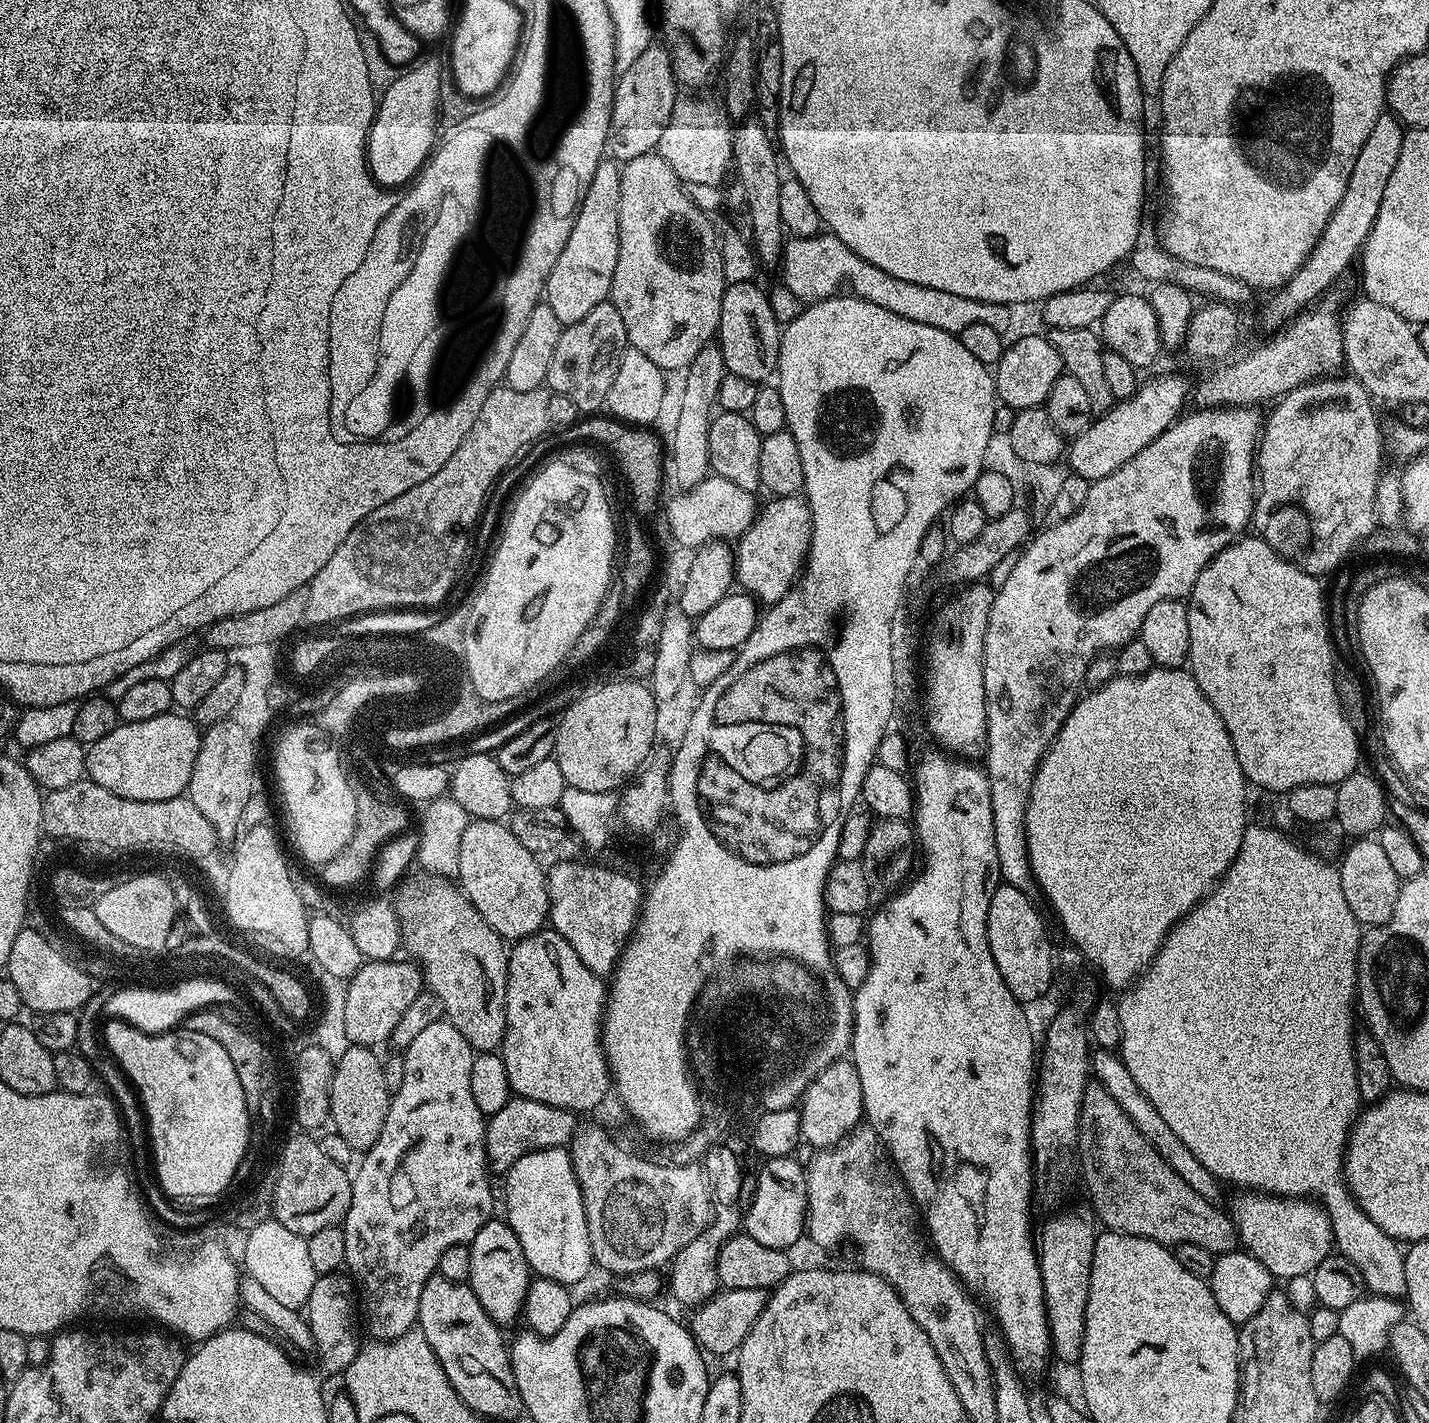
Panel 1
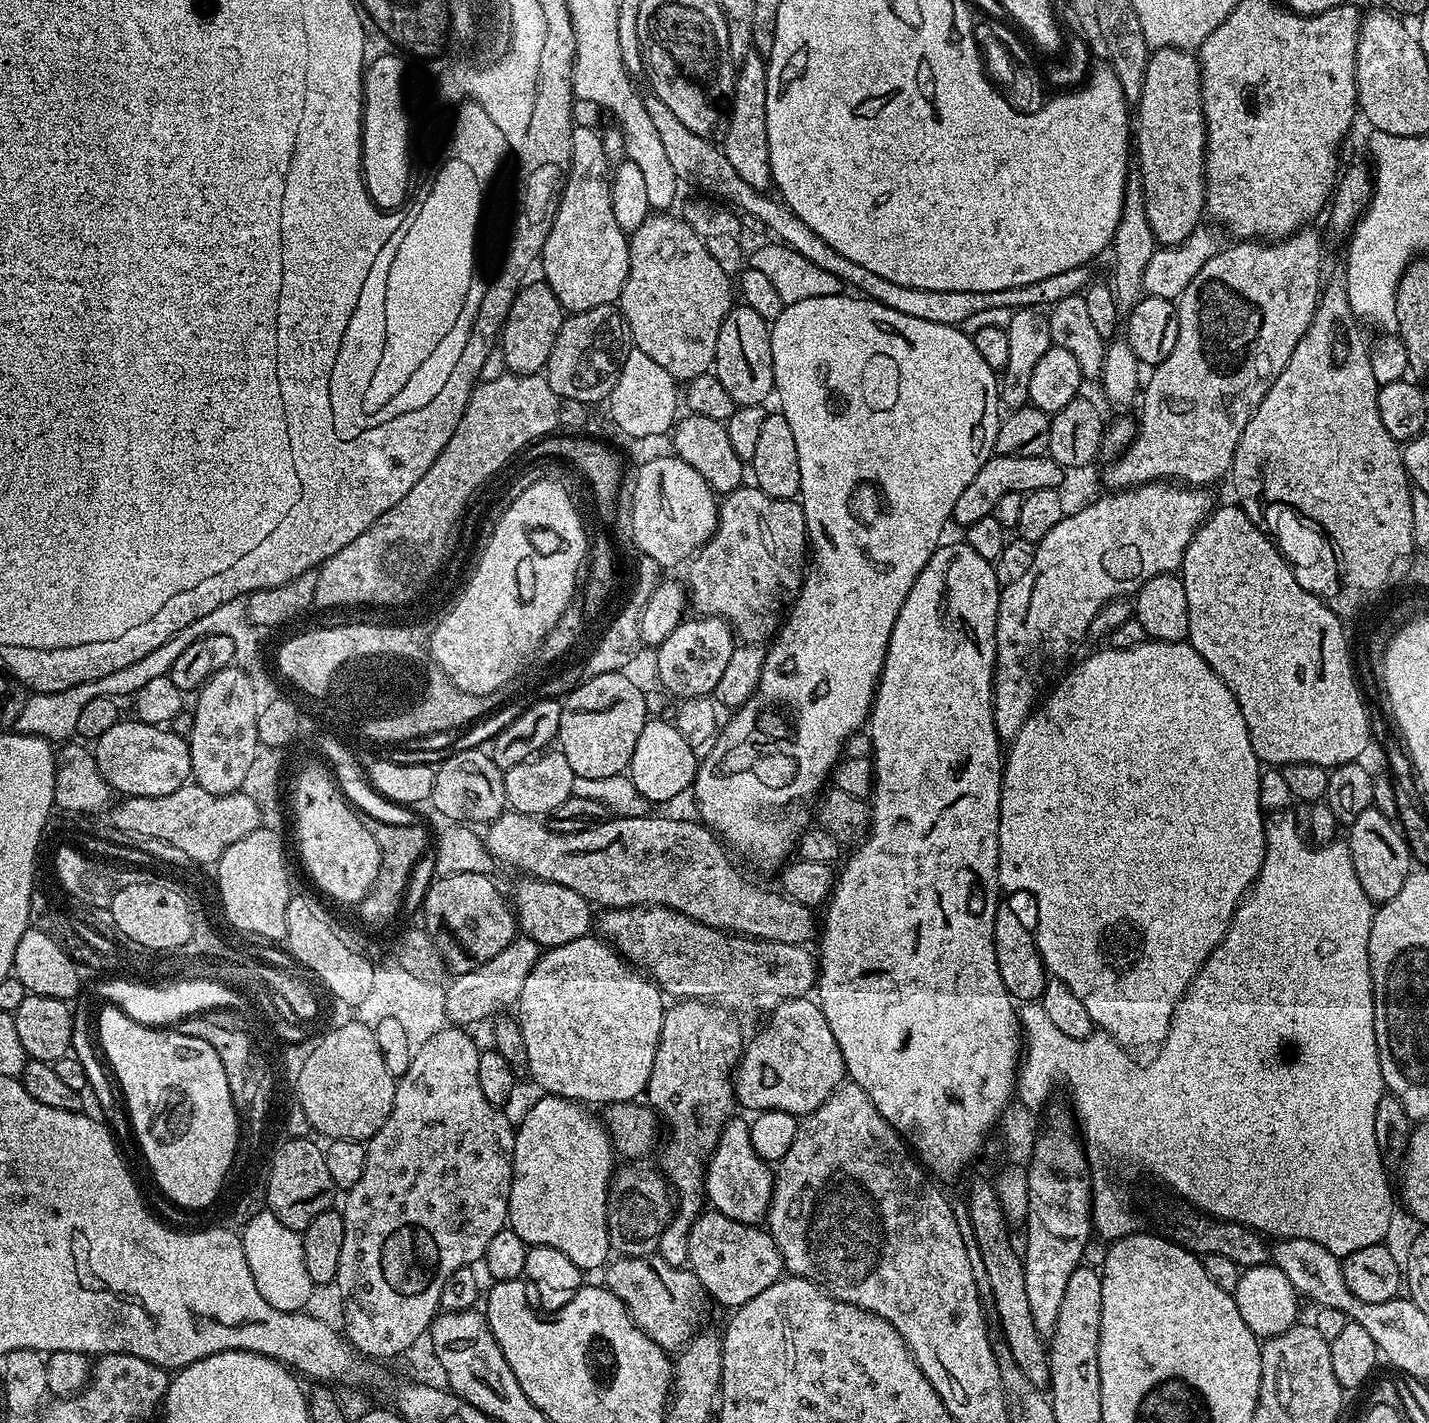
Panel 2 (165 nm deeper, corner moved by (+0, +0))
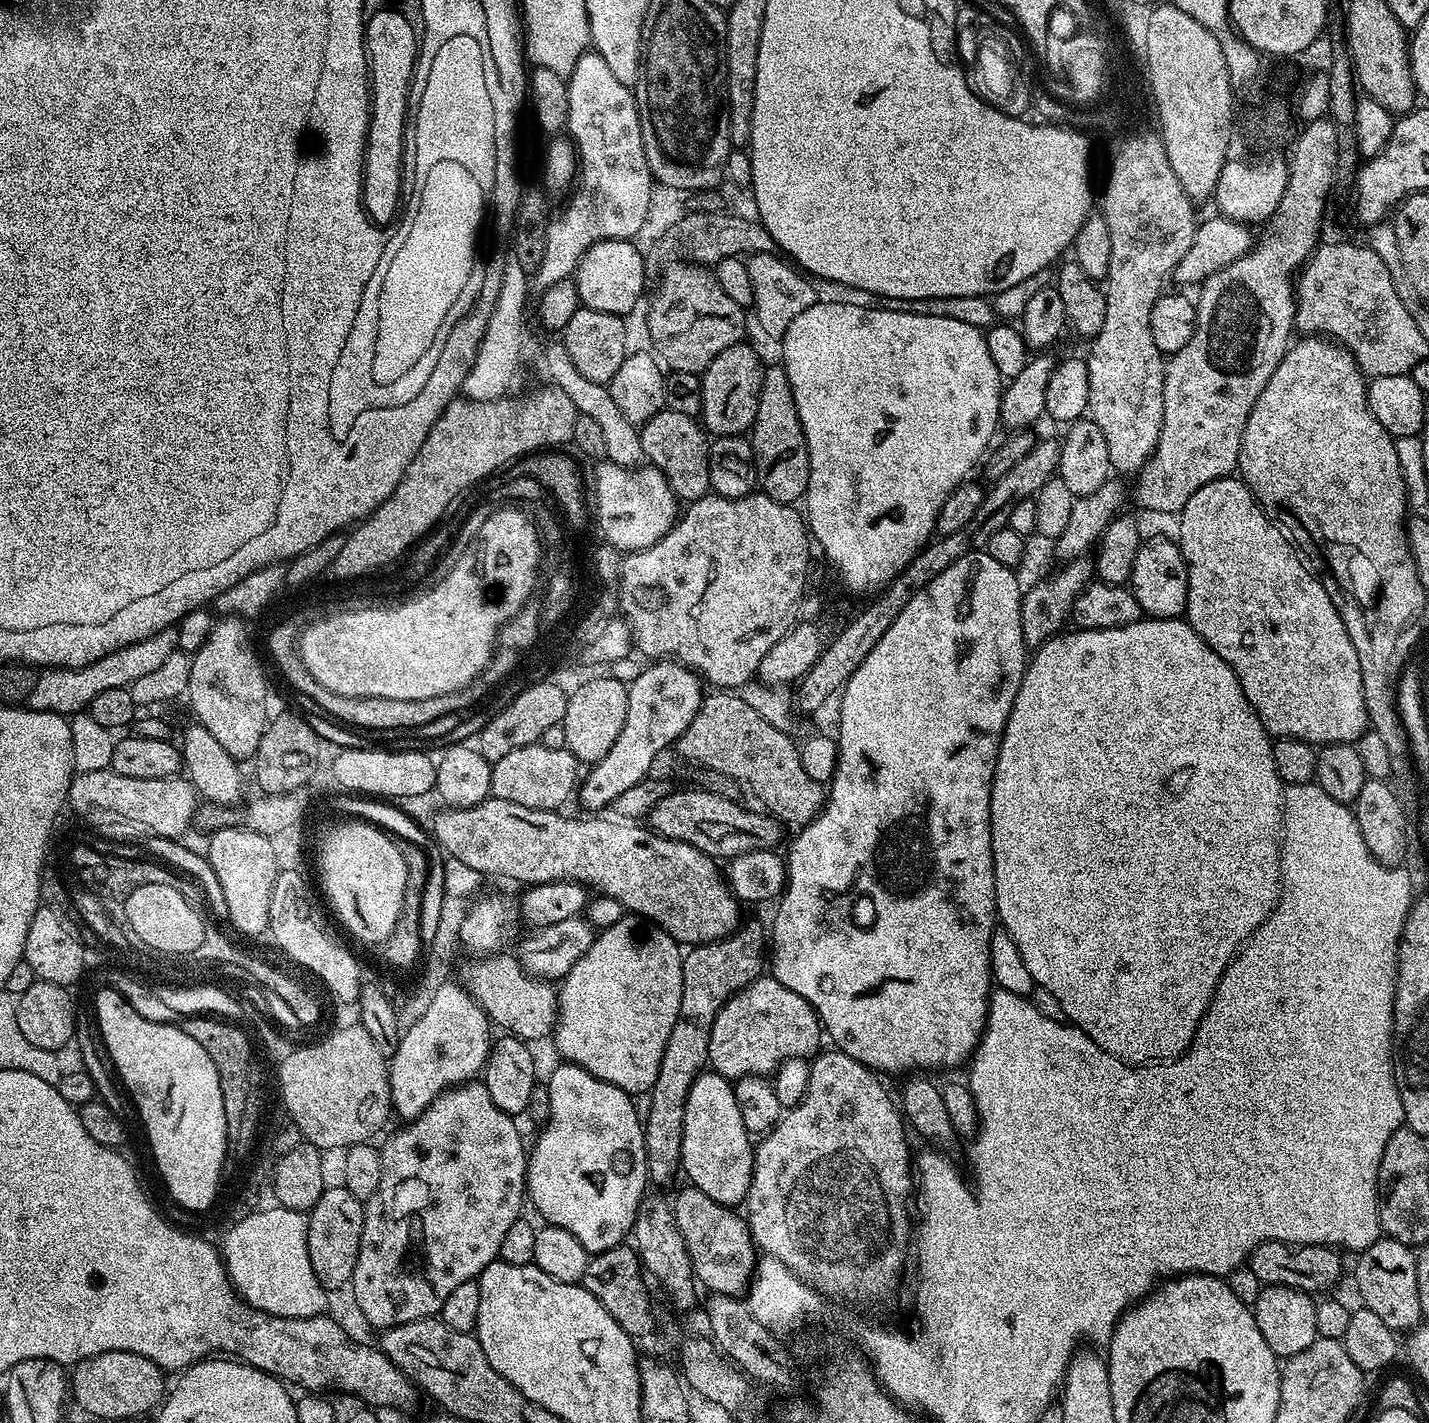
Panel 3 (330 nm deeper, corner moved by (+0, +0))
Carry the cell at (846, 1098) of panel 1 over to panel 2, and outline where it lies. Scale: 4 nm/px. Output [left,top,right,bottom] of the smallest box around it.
[734,996,846,1118]

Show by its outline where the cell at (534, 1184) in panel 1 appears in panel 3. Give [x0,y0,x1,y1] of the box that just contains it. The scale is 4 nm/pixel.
[526,1062,649,1254]

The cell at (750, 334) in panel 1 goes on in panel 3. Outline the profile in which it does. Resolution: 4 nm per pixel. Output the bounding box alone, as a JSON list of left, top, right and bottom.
[700,342,764,437]

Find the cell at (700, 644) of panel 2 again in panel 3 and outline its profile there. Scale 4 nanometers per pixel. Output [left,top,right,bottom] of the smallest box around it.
[578,658,705,814]

